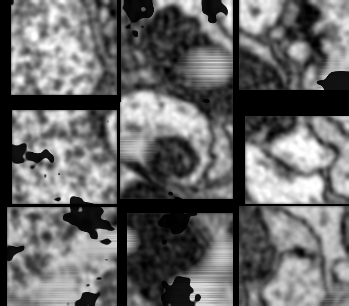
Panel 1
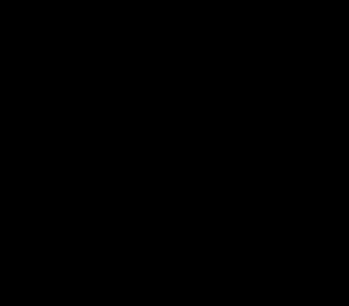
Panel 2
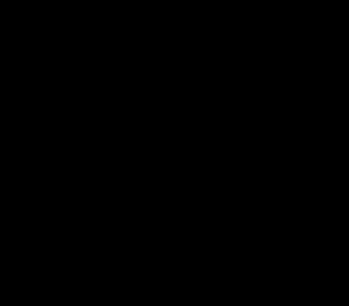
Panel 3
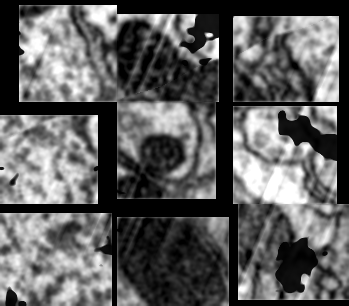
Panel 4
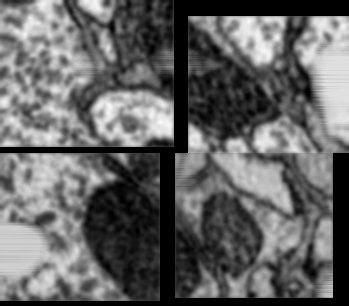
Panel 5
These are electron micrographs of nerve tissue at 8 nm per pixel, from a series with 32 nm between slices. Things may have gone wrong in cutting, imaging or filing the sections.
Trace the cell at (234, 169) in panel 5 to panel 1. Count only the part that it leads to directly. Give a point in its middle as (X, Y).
(282, 195)

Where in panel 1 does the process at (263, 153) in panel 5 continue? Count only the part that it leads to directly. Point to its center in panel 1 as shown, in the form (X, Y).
(299, 150)

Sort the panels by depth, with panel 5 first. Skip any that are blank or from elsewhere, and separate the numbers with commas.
5, 4, 1

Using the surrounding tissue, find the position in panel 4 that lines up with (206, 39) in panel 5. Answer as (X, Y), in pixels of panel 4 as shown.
(166, 41)

